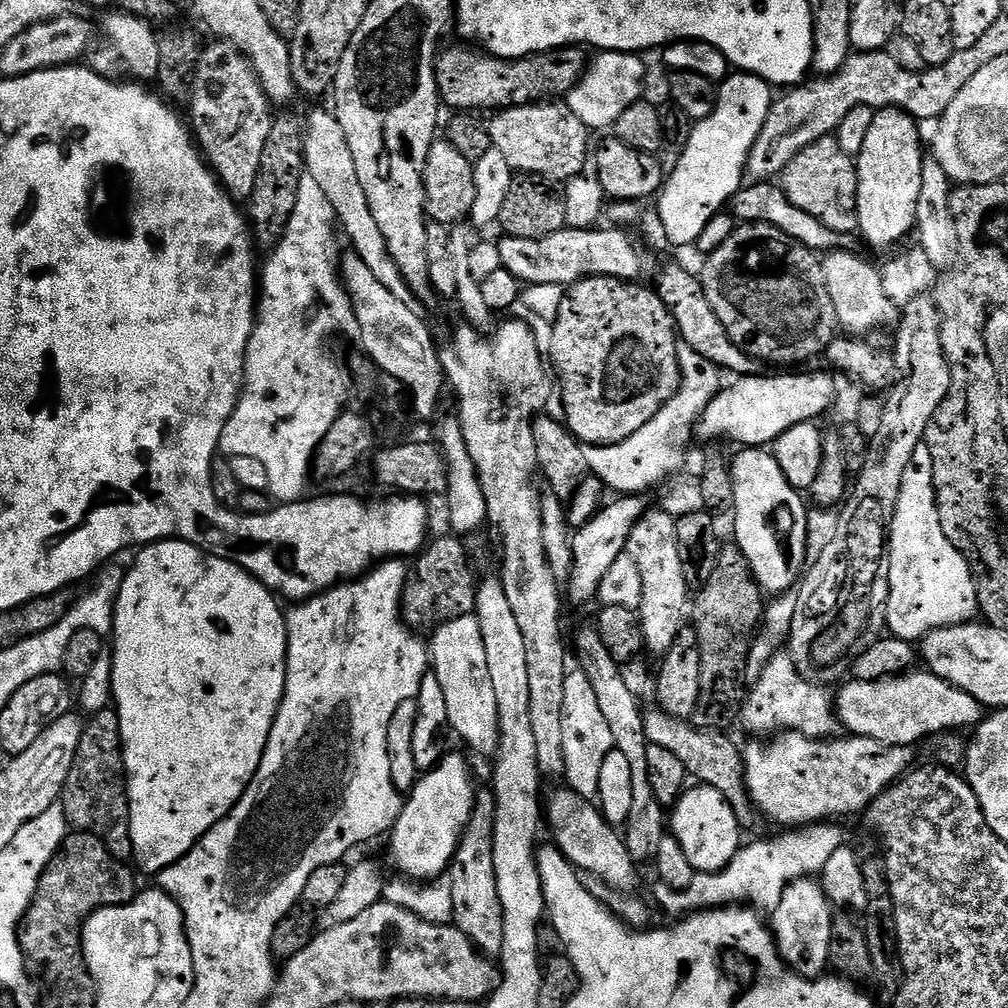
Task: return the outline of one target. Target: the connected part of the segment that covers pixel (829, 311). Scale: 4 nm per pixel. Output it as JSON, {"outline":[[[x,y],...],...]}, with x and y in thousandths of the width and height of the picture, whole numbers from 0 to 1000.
{"outline":[[[740,222],[731,225],[712,248],[701,251],[696,269],[698,291],[712,312],[712,319],[720,323],[720,331],[740,351],[762,361],[798,361],[805,353],[816,354],[831,333],[831,318],[823,288],[819,288],[814,255],[800,244],[788,240],[776,228],[763,222]]]}

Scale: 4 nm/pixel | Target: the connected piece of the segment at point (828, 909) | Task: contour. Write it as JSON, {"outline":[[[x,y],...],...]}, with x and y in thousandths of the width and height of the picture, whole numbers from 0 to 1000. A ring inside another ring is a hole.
{"outline":[[[791,871],[780,879],[776,895],[765,902],[764,924],[770,930],[770,940],[786,963],[802,972],[809,972],[822,963],[823,935],[827,902],[810,871]]]}

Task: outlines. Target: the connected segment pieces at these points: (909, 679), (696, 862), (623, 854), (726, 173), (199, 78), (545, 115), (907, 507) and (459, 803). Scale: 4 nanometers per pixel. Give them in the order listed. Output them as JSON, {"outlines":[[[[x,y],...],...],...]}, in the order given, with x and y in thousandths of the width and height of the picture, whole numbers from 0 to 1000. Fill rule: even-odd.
{"outlines":[[[[906,665],[895,671],[880,671],[871,677],[846,674],[844,678],[838,678],[832,684],[834,687],[829,687],[827,690],[828,708],[836,725],[846,731],[878,737],[879,740],[909,740],[912,739],[912,734],[929,730],[932,726],[952,724],[948,722],[963,723],[971,719],[978,710],[976,699],[958,688],[958,685],[939,679],[920,665]]],[[[687,781],[676,789],[671,801],[666,803],[666,828],[673,831],[677,843],[681,843],[681,851],[685,851],[685,859],[688,859],[691,865],[715,865],[736,840],[734,816],[724,796],[720,796],[710,782]]],[[[566,784],[552,786],[542,794],[542,813],[548,816],[548,829],[551,840],[566,855],[568,861],[584,864],[605,880],[625,885],[631,880],[633,858],[626,853],[620,837],[620,830],[604,817],[598,806],[586,793]]],[[[725,72],[711,88],[710,105],[708,113],[698,119],[691,120],[688,124],[685,139],[682,145],[685,148],[676,153],[670,160],[671,168],[662,172],[659,186],[653,191],[655,198],[655,222],[659,225],[659,234],[671,246],[679,246],[689,243],[690,237],[700,228],[700,220],[704,216],[715,213],[714,206],[723,201],[726,195],[734,189],[740,179],[740,168],[742,165],[742,154],[756,125],[762,120],[763,110],[766,107],[768,93],[765,84],[754,75],[746,72]],[[689,147],[706,147],[706,151],[689,151]]],[[[210,42],[207,48],[205,45],[198,53],[198,64],[192,73],[189,107],[188,127],[203,163],[210,168],[210,172],[218,181],[218,186],[231,198],[245,199],[252,188],[252,181],[256,181],[256,165],[260,165],[260,148],[264,145],[264,137],[268,137],[272,118],[272,104],[258,84],[246,57],[225,42]]],[[[560,101],[523,103],[493,110],[484,123],[488,146],[506,161],[509,172],[539,175],[549,181],[563,181],[578,172],[585,159],[585,129]]],[[[919,446],[912,449],[911,459],[902,464],[900,470],[897,471],[895,486],[893,487],[891,502],[889,503],[889,512],[885,515],[885,522],[881,534],[881,557],[883,558],[883,589],[881,590],[881,618],[879,623],[884,630],[889,631],[892,635],[912,637],[929,623],[941,623],[947,619],[959,619],[969,614],[970,608],[972,607],[972,598],[968,592],[968,572],[964,569],[962,557],[947,544],[942,538],[942,534],[938,534],[938,530],[935,526],[935,518],[933,517],[931,502],[929,501],[929,484],[925,481],[925,455]]],[[[441,749],[433,761],[414,773],[387,826],[389,853],[397,864],[394,866],[413,875],[429,875],[445,864],[472,795],[474,782],[468,779],[467,760],[458,751],[448,749]]]]}

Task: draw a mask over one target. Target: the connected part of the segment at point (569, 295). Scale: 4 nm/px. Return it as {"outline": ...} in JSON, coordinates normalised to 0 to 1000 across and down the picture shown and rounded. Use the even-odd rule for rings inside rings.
{"outline":[[[587,274],[584,278],[575,278],[561,289],[558,304],[554,308],[548,322],[549,341],[546,350],[546,361],[552,364],[552,373],[556,376],[554,385],[560,390],[562,409],[563,411],[563,424],[570,431],[571,436],[578,441],[602,441],[617,438],[625,435],[645,419],[647,415],[658,407],[667,395],[671,393],[675,381],[674,349],[676,342],[673,340],[671,320],[665,308],[657,300],[654,289],[638,286],[638,281],[610,278],[604,274]]]}

